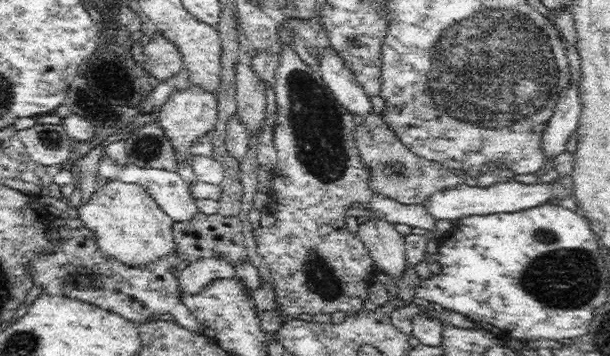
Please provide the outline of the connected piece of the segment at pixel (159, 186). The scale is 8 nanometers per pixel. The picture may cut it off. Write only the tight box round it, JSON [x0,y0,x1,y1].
[98,154,199,222]

